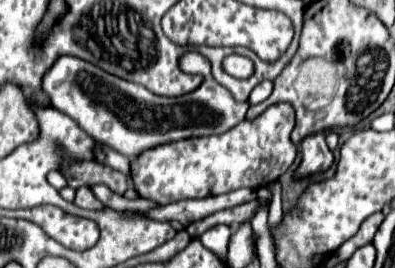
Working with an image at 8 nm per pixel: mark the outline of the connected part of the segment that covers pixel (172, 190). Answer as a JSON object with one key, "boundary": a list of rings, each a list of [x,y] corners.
{"boundary":[[[276,103],[268,107],[262,115],[258,115],[252,121],[242,121],[230,133],[218,135],[218,137],[190,137],[184,141],[174,141],[166,145],[158,145],[152,149],[146,149],[144,153],[136,155],[130,161],[130,175],[134,189],[138,197],[142,199],[152,199],[160,205],[176,203],[182,199],[202,199],[210,195],[222,195],[236,191],[240,187],[264,187],[274,181],[294,163],[298,147],[292,143],[290,133],[294,129],[294,109],[290,103]]]}

